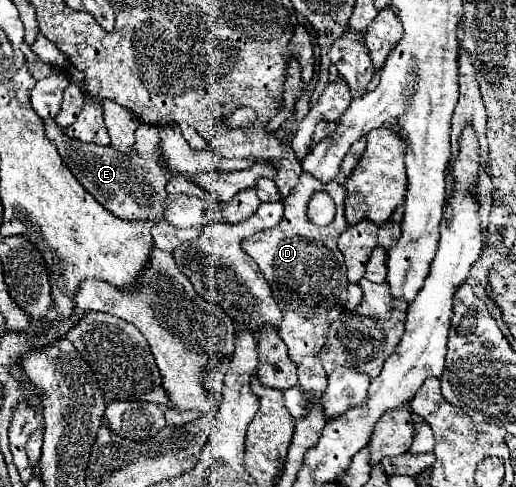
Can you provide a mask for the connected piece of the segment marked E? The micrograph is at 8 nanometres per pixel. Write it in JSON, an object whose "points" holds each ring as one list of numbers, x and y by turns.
{"points":[[53,120,45,122,45,136,57,146,59,156,73,172,73,176,81,182,81,186,111,214,123,220,161,220,165,186,169,178,179,172,173,172,161,158,157,126,143,124,143,130,139,130,138,142,135,145,139,158,135,160,123,158,113,146,103,148,97,144,83,144,81,140,73,140,65,136]]}

